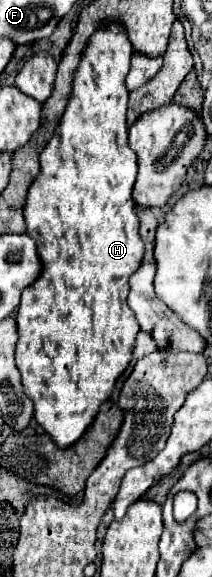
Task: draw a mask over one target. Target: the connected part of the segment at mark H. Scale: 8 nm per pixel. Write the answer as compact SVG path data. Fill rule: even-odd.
M108 22L106 28L96 30L82 54L78 72L74 72L72 94L64 116L54 138L40 154L42 168L24 204L28 236L36 240L44 268L40 278L22 292L22 302L16 312L16 366L22 374L24 392L34 402L36 422L60 448L78 442L94 422L100 404L110 398L118 376L130 364L140 332L136 316L126 302L130 290L128 280L144 258L144 242L138 234L140 224L132 200L136 152L128 146L126 124L128 90L124 80L130 70L130 60L132 48L124 26Z

